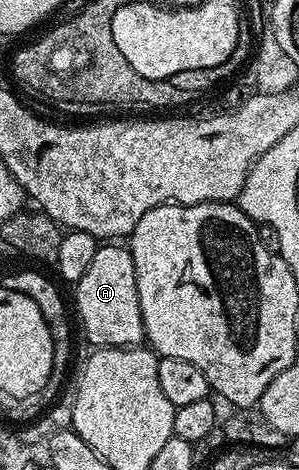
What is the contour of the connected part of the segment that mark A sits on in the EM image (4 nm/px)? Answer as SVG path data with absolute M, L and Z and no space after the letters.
M105 242L98 247L94 260L91 262L91 266L87 269L87 274L83 274L83 278L75 286L75 292L77 292L77 312L75 308L75 316L81 319L81 328L85 331L87 339L93 343L93 346L100 346L102 348L131 348L140 345L145 340L145 331L143 330L143 314L139 310L139 290L137 289L137 279L135 278L135 262L131 258L128 247L122 246L121 248L117 242Z

